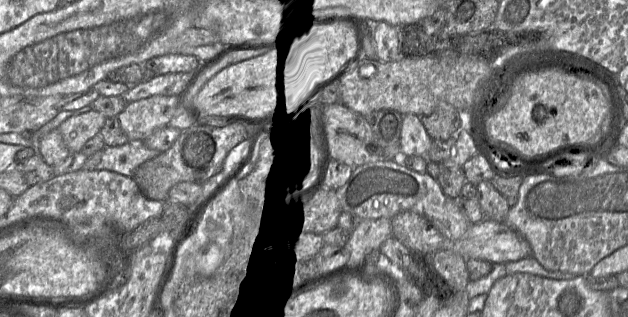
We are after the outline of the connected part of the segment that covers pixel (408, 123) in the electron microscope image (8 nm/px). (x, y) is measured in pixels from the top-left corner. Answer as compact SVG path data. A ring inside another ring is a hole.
M411 114L403 115L400 148L404 155L427 158L432 141L421 117Z

